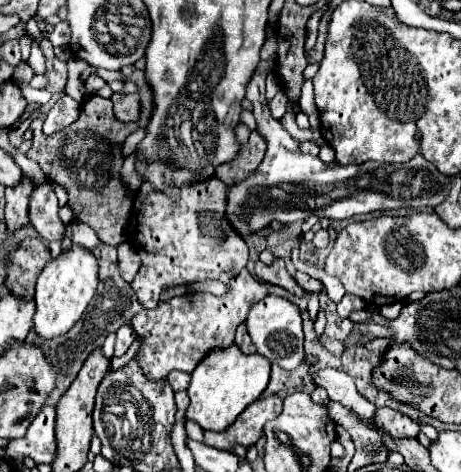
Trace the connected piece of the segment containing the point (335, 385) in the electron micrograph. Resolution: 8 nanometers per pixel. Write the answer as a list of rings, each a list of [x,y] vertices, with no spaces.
[[[319,370],[317,374],[311,374],[311,380],[325,388],[331,400],[351,408],[361,418],[371,418],[375,414],[375,406],[359,396],[353,380],[343,370]]]

